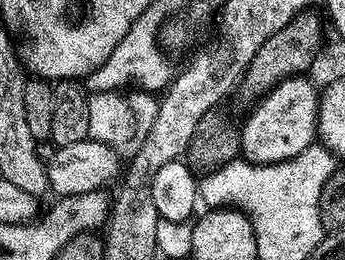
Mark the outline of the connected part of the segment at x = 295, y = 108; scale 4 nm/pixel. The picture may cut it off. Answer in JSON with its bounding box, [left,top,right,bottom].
[239,76,320,166]

